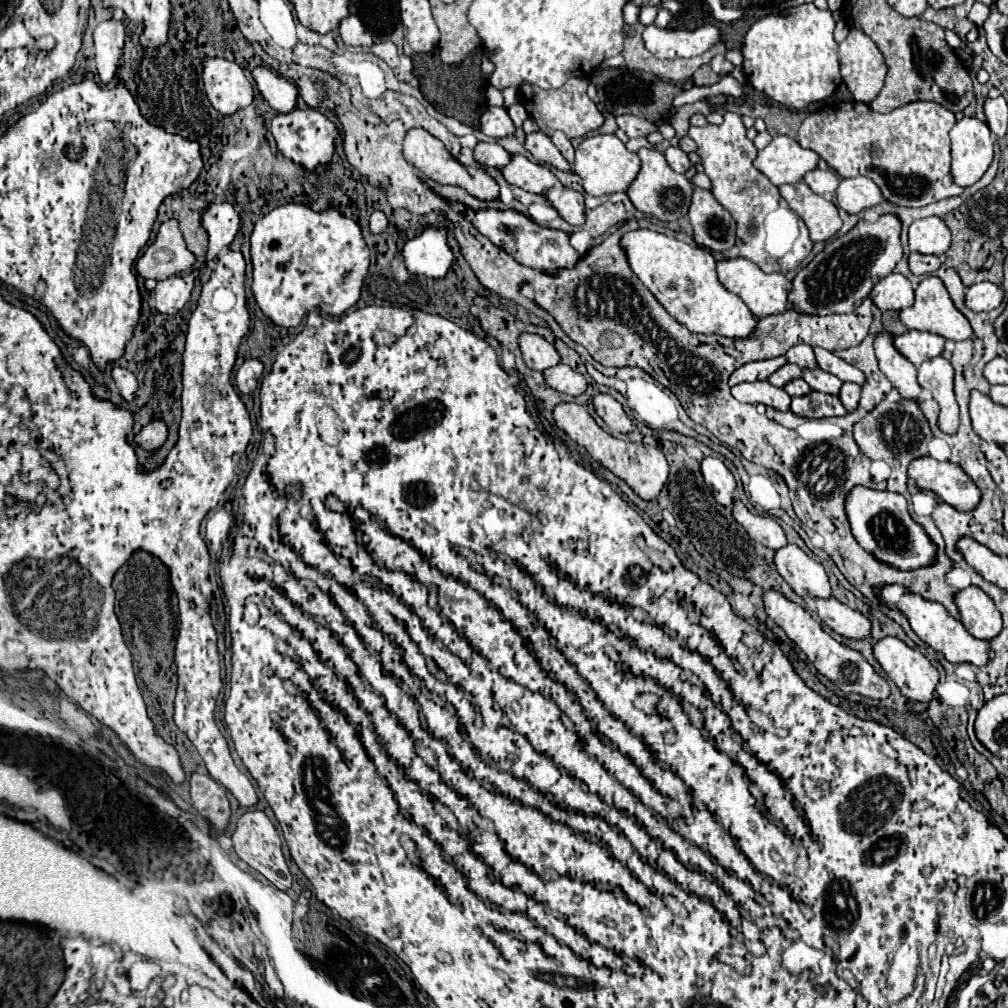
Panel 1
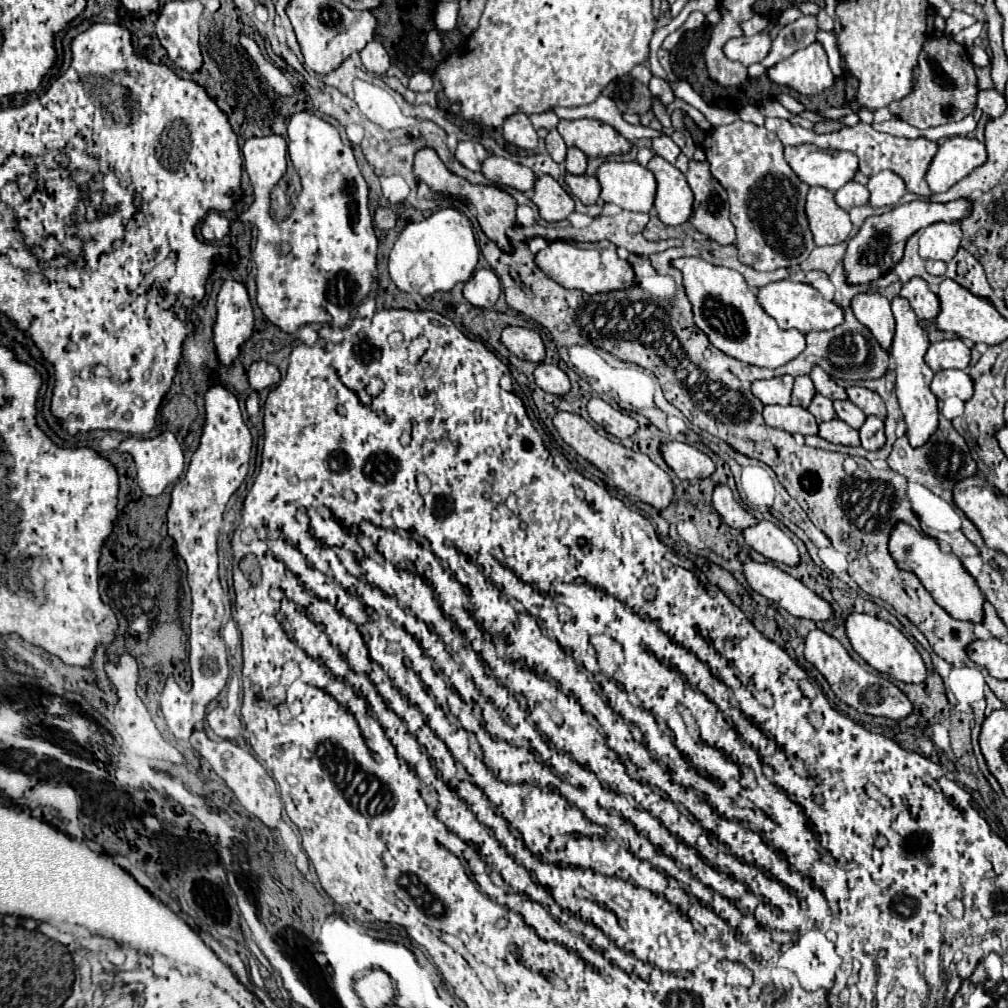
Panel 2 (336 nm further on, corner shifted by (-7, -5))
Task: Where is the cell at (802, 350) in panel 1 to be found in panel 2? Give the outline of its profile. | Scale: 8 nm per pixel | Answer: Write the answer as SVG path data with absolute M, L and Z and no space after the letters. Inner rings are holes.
M813 366L813 370L811 370L809 376L811 376L811 380L813 380L813 384L815 384L815 388L817 388L819 394L823 394L823 396L827 396L831 400L843 400L843 398L847 398L845 388L841 388L839 384L835 384L821 366Z

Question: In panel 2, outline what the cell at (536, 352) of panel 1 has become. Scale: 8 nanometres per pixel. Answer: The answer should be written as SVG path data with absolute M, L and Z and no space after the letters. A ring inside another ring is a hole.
M507 326L503 330L501 342L517 358L523 358L523 360L529 360L529 362L535 362L535 364L541 364L545 360L545 346L543 346L541 336L535 330Z

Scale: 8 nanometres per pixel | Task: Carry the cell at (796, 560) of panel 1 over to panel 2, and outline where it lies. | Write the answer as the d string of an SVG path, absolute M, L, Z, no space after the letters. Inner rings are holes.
M759 522L757 526L751 526L743 530L745 542L763 554L769 560L783 560L787 566L797 566L799 564L799 550L793 544L793 540L779 530L773 522Z

